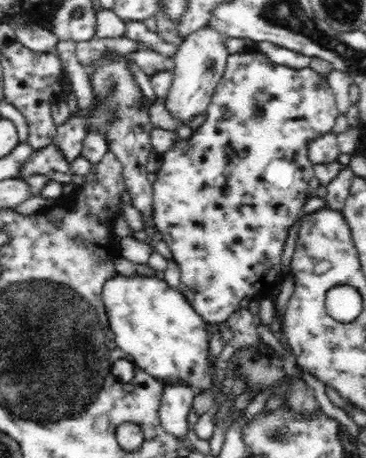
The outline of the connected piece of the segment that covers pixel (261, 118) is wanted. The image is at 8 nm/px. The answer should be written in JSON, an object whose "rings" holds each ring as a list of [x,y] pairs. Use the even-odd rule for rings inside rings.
{"rings":[[[256,48],[255,52],[237,52],[229,57],[226,69],[212,91],[210,102],[207,103],[206,119],[198,129],[192,130],[190,137],[180,137],[176,132],[174,145],[165,153],[161,153],[160,169],[153,181],[154,189],[154,222],[156,229],[163,236],[163,241],[172,250],[173,260],[181,272],[180,290],[185,298],[197,310],[198,315],[208,324],[220,324],[226,321],[240,306],[243,298],[264,298],[271,295],[274,287],[284,279],[282,274],[281,256],[285,240],[291,226],[304,215],[301,210],[308,199],[308,181],[314,177],[315,164],[309,158],[308,144],[322,135],[332,132],[336,125],[336,117],[341,113],[338,109],[335,93],[329,86],[326,76],[319,74],[310,66],[294,69],[288,65],[279,65]]]}

